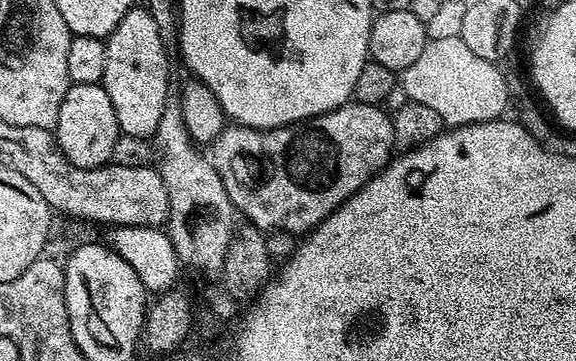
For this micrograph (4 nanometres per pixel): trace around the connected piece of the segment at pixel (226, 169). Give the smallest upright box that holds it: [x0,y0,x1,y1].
[212,100,396,236]

